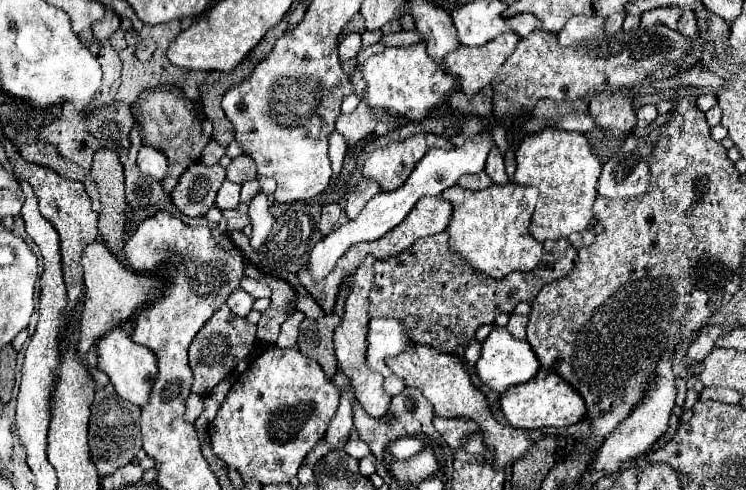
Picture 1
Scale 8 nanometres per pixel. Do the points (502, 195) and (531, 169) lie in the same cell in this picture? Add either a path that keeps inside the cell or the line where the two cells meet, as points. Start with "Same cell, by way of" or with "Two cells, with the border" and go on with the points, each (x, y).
Two cells, with the border (511, 180), (520, 185), (536, 186), (536, 189), (538, 189), (539, 197), (532, 215), (530, 233), (535, 240), (545, 244)

